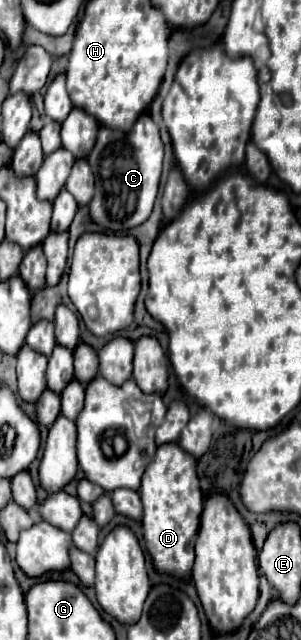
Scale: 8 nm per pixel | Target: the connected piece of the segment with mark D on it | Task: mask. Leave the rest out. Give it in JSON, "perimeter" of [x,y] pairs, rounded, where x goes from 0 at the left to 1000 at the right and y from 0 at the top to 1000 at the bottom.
{"perimeter":[[[591,692],[532,695],[512,720],[485,730],[465,761],[478,786],[478,845],[525,895],[558,895],[591,905],[618,905],[645,883],[645,842],[664,823],[664,805],[678,777],[658,758],[651,717],[605,705]]]}

